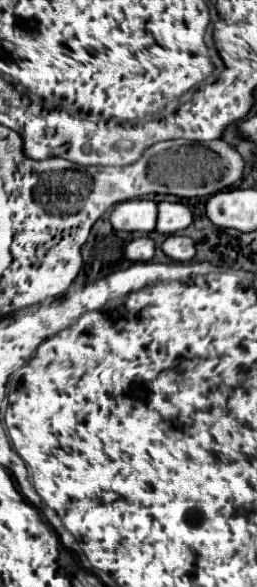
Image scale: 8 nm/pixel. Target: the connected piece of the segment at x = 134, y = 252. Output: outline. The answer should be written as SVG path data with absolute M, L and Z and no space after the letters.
M139 237L139 239L133 239L127 249L125 249L125 255L127 259L131 261L151 261L153 255L155 255L155 241L149 239L149 237Z

